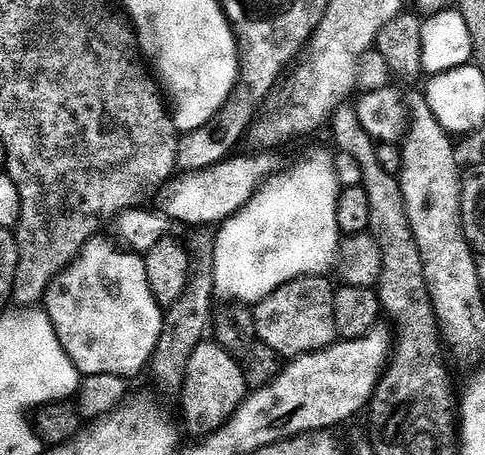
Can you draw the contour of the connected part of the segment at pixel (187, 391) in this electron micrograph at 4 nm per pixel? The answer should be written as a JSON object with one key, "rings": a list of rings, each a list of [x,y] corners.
{"rings":[[[216,340],[201,341],[188,360],[187,376],[182,390],[183,398],[192,402],[190,412],[185,416],[186,422],[202,432],[201,435],[207,436],[222,428],[232,414],[238,412],[249,393],[250,383],[241,361]]]}

